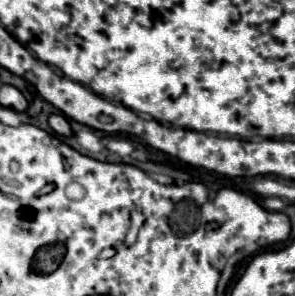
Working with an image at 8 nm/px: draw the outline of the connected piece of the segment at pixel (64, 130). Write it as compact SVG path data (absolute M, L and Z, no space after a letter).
M51 114L49 116L49 126L61 136L71 136L71 126L65 120L65 116L61 116L61 114Z

